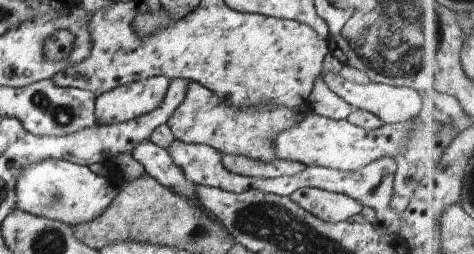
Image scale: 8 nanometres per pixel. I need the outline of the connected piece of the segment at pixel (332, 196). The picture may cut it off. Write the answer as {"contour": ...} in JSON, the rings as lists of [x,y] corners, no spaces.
{"contour":[[[319,188],[298,189],[290,195],[290,198],[305,211],[329,223],[352,220],[363,206],[349,195]]]}

